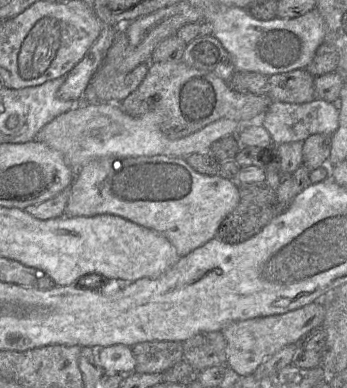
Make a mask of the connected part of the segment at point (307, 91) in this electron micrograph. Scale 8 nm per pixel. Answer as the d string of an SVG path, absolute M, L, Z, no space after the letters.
M297 69L267 77L267 95L271 101L301 104L314 100L314 78L306 69Z

